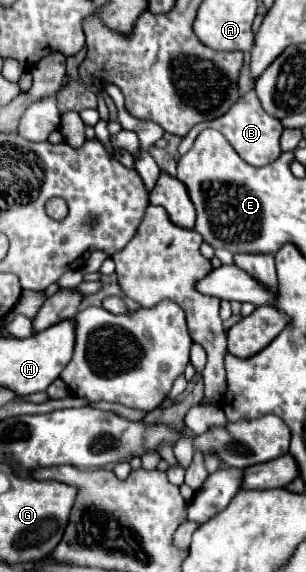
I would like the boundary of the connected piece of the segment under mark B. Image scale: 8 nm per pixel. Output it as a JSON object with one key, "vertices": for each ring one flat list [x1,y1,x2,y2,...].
{"vertices":[[247,91,245,95,241,95,241,97,237,99,237,103,235,103,223,117,219,117,219,119,215,119,215,121,205,121,205,123,195,125,195,129,191,129,191,133,187,133,187,135,183,137,183,141,181,141,181,145,179,145,179,153,185,155,185,153,193,147,197,135,199,135,203,129,207,129,207,127,217,129,219,133,223,133,223,137,231,143,231,147,237,151,237,155,239,155,245,163,249,163,249,165,253,165,253,167,265,167,265,165,273,163,273,161,281,155,279,137,281,137,281,133,283,133,283,125,281,125,279,119,269,117,267,113,263,113,263,107,259,105,259,99,257,99,255,91]]}

